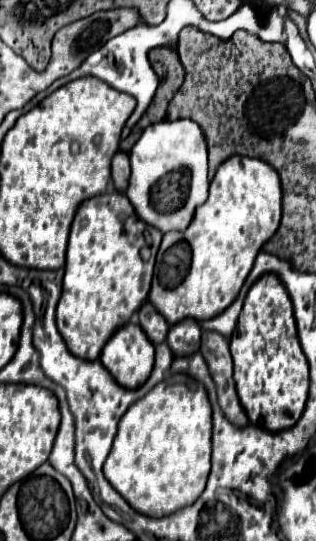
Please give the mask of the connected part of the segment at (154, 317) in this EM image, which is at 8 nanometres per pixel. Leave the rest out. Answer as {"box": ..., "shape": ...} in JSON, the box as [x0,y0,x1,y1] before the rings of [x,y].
{"box":[139,302,169,344],"shape":[[[145,302],[139,308],[139,326],[145,330],[147,338],[153,344],[165,342],[165,334],[169,332],[169,322],[155,310],[155,306],[151,302]]]}

